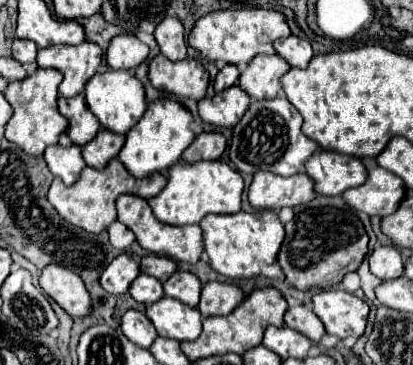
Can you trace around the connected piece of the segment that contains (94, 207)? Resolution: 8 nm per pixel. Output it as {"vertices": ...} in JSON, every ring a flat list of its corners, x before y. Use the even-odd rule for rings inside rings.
{"vertices":[[112,158,108,162,108,166,104,166,100,170,86,166,80,172,78,182,72,184,72,186,64,186,64,182,60,182,60,178,54,178,52,186,50,186,50,192,48,192,48,200,58,210,58,214,62,218,66,218,66,222,72,222,78,228,96,234,96,232,102,232,104,228,108,228,116,220,114,202,120,194,136,194,140,198,152,198,164,186,166,186,166,176,164,174,154,172,146,178,134,178,118,158]]}

